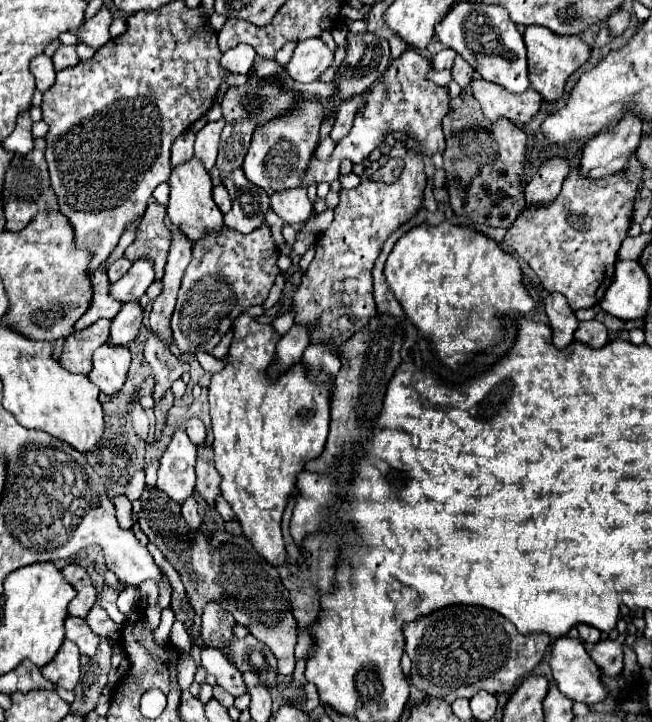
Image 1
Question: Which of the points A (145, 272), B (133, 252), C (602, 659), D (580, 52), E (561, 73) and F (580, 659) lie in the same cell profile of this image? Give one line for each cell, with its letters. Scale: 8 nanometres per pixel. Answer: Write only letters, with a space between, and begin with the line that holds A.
A
B
C
D E
F

